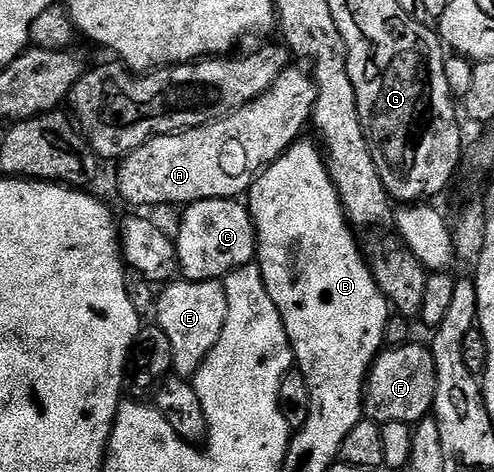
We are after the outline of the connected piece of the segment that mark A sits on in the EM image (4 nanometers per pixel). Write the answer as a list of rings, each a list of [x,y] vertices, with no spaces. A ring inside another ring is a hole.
[[[289,68],[274,80],[272,88],[258,96],[250,104],[238,108],[229,118],[202,124],[181,134],[158,136],[142,148],[130,152],[120,163],[116,174],[116,186],[120,194],[132,206],[177,206],[183,208],[194,202],[215,198],[235,198],[247,195],[261,170],[278,160],[294,143],[301,141],[304,129],[312,122],[312,110],[316,106],[316,84],[311,73]]]

